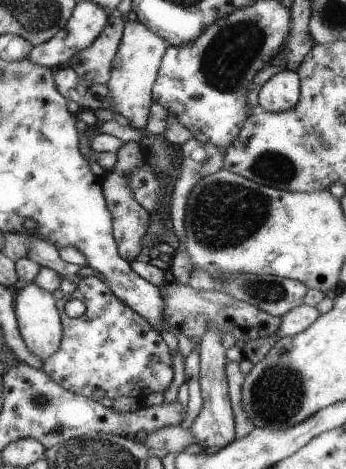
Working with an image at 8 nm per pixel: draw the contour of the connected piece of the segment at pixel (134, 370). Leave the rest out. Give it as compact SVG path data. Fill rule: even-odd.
M98 276L82 278L73 294L60 295L59 308L63 317L65 338L58 353L46 361L45 372L48 372L60 386L96 401L105 396L111 400L116 396L134 396L142 405L149 395L164 393L169 388L174 372L168 344L142 316L138 316L132 308L124 306L104 280L100 280ZM74 299L80 299L87 307L86 313L80 318L72 318L66 312L66 304Z

